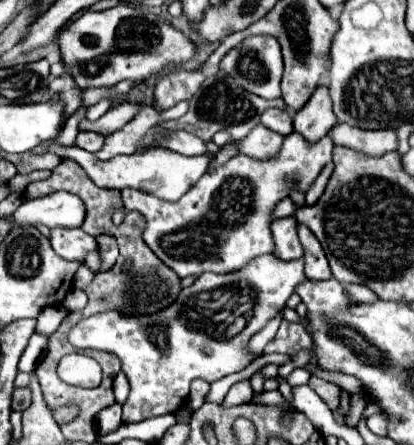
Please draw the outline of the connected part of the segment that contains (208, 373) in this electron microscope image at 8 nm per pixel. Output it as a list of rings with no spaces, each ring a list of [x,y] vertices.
[[[263,254],[237,272],[203,274],[193,286],[183,288],[171,308],[155,316],[101,312],[83,318],[71,328],[69,342],[75,348],[101,348],[121,358],[123,372],[131,384],[131,392],[122,405],[123,422],[175,414],[185,406],[189,384],[195,378],[215,382],[227,374],[241,372],[255,360],[247,348],[251,336],[285,308],[295,286],[305,280],[303,258],[283,262],[275,254]]]

